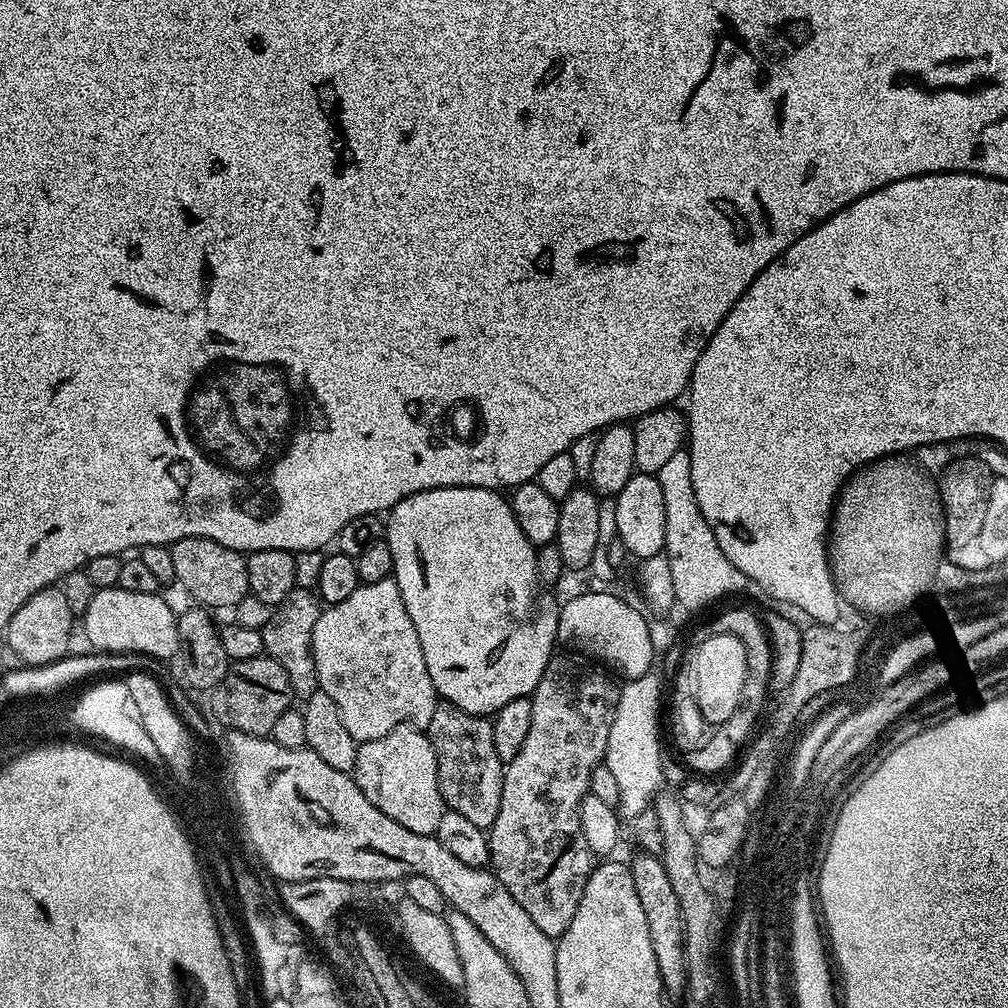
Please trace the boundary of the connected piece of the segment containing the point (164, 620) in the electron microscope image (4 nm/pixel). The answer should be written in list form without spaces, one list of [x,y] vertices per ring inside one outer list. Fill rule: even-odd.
[[[101,588],[90,598],[90,606],[82,613],[84,636],[97,652],[131,652],[140,656],[155,656],[167,661],[180,651],[176,622],[177,613],[160,594],[134,594],[121,588]]]

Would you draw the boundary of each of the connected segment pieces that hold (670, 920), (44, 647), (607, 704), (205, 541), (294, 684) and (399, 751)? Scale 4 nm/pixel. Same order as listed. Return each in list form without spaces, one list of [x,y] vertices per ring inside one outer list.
[[[635,853],[633,860],[629,861],[631,877],[634,880],[634,890],[637,891],[638,900],[641,903],[642,914],[646,917],[646,926],[650,931],[650,944],[654,949],[655,961],[658,962],[660,981],[663,982],[664,991],[667,995],[680,995],[687,987],[687,968],[684,960],[684,922],[681,914],[680,903],[674,888],[670,883],[669,875],[666,874],[663,861],[648,853]]]
[[[63,587],[43,588],[33,594],[10,618],[6,639],[8,648],[17,656],[21,665],[49,664],[69,655],[72,644],[72,620],[74,613],[66,602]]]
[[[553,655],[532,692],[530,731],[526,734],[526,742],[522,742],[522,750],[518,750],[518,754],[504,764],[501,808],[492,827],[486,832],[491,871],[495,872],[502,886],[514,894],[514,902],[530,914],[538,930],[553,938],[560,937],[566,926],[574,922],[574,910],[578,910],[582,902],[582,890],[586,890],[586,882],[594,867],[594,857],[580,825],[580,803],[589,795],[592,772],[603,765],[610,726],[620,701],[611,675],[603,676],[579,664],[584,662],[571,655],[560,655]]]
[[[195,536],[194,538],[182,538],[171,545],[174,558],[175,583],[181,584],[197,605],[205,609],[228,608],[235,609],[242,598],[250,595],[248,591],[248,565],[245,553],[235,552],[233,548],[222,546],[222,542],[214,542],[210,538]]]
[[[295,587],[290,594],[286,594],[281,604],[273,607],[270,622],[266,622],[266,626],[260,629],[264,643],[264,655],[278,662],[282,670],[286,670],[286,678],[290,678],[293,697],[304,702],[318,691],[312,639],[314,638],[314,626],[318,626],[321,611],[322,604],[315,591]]]
[[[399,724],[390,730],[390,734],[382,734],[382,738],[363,741],[351,775],[358,790],[362,790],[386,818],[419,836],[435,836],[446,807],[439,792],[438,758],[427,731],[415,728],[413,724]]]

